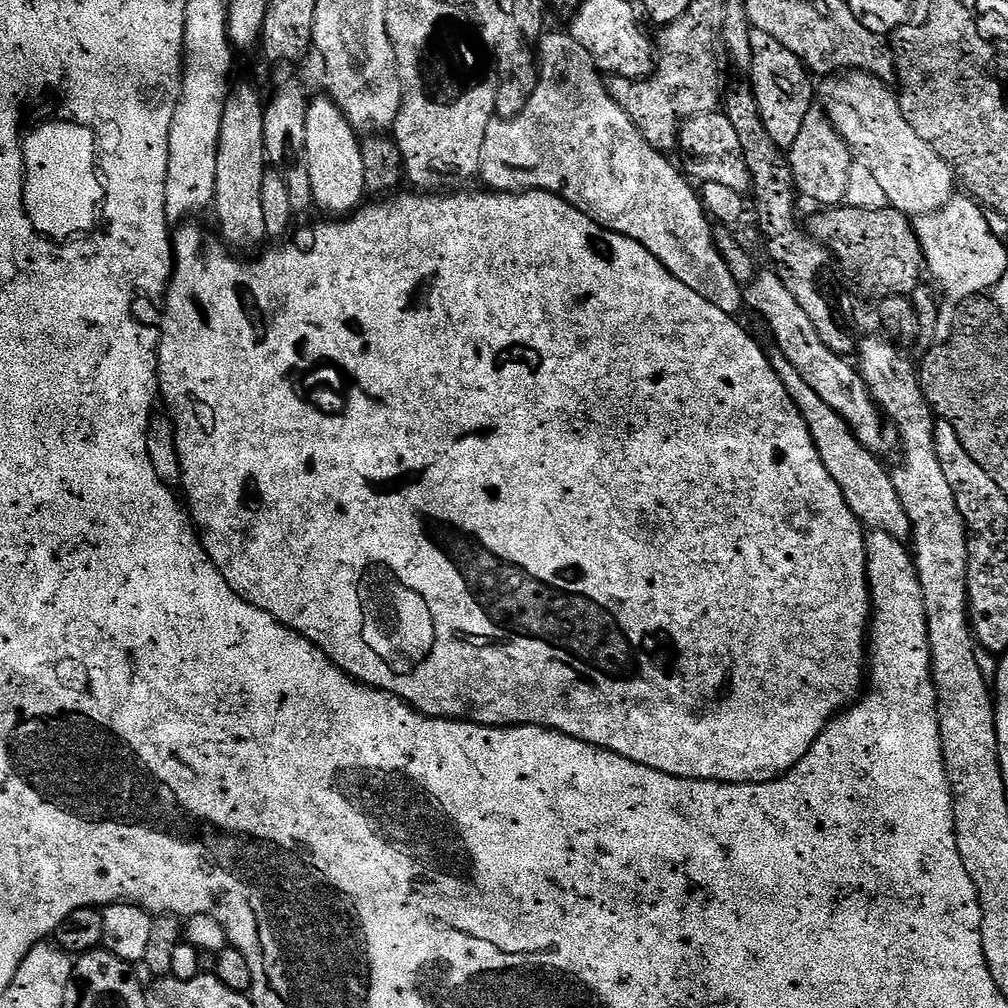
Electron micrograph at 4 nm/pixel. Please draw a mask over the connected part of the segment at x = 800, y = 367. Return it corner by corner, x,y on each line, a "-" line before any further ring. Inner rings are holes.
770,270
760,273
752,285
747,285
747,305
750,308
752,306
764,319
768,320
772,316
772,300
786,300
788,304
780,304
776,308
775,347
784,352
786,358
794,364
795,369
802,374
811,389
843,417
866,450
879,458
887,458
886,456
890,455
895,448
897,451
901,447
901,436
895,427
884,428
886,417
873,400
859,367
851,359
839,356
837,352
830,350
830,346
826,346
826,342
818,338
818,329
814,326
814,322
810,322
806,310
790,302
793,301
793,294
790,292
787,281
777,271

